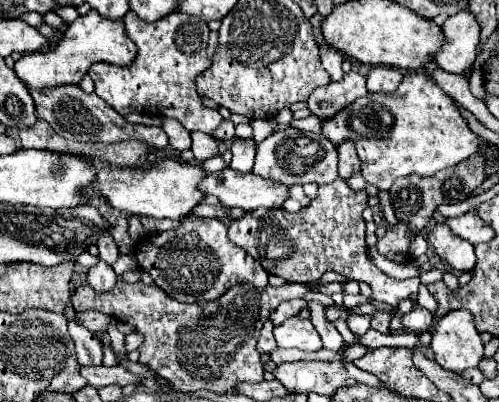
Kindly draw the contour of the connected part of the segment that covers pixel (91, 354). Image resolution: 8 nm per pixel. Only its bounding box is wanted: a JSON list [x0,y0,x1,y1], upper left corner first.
[68,321,102,365]

